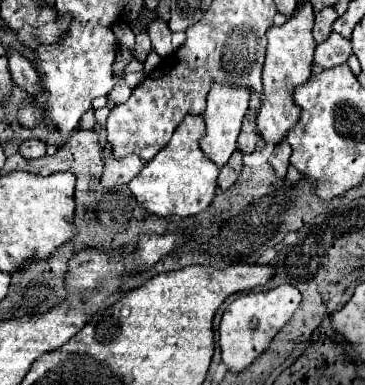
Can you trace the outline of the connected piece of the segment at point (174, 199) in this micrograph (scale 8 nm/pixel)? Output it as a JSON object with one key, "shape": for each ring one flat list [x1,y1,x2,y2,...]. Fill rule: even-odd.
{"shape":[[189,115,181,123,181,127,175,129,171,143,151,163,145,163,143,171,129,183,129,189,143,211,159,217,167,217,167,215,191,217,209,207,209,203,217,193,219,167,203,159,203,151,199,149,203,135,205,135,203,117]]}

